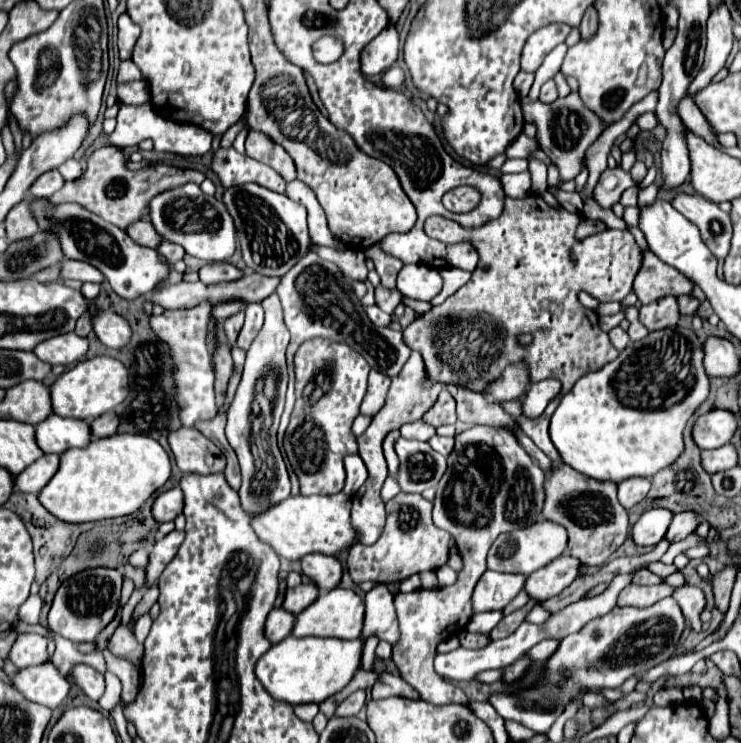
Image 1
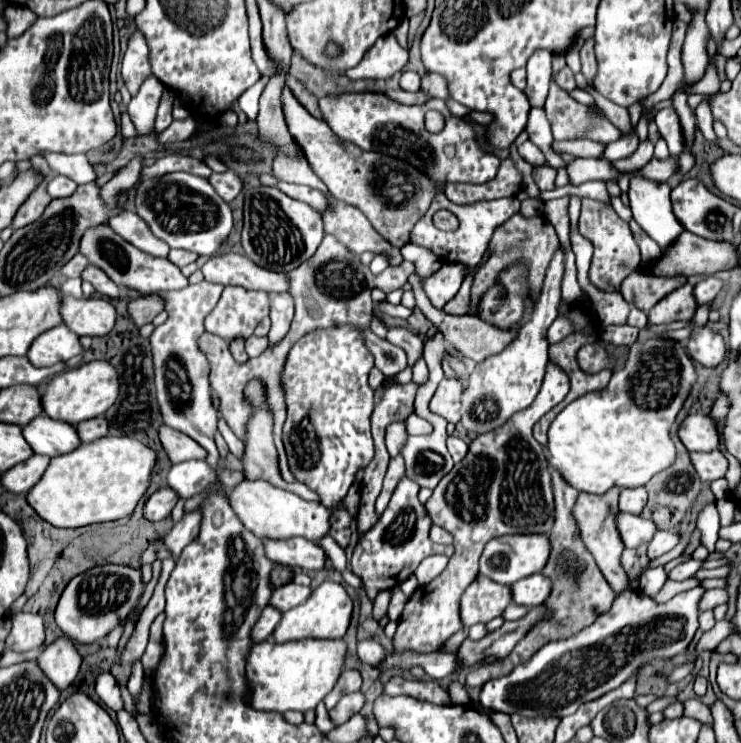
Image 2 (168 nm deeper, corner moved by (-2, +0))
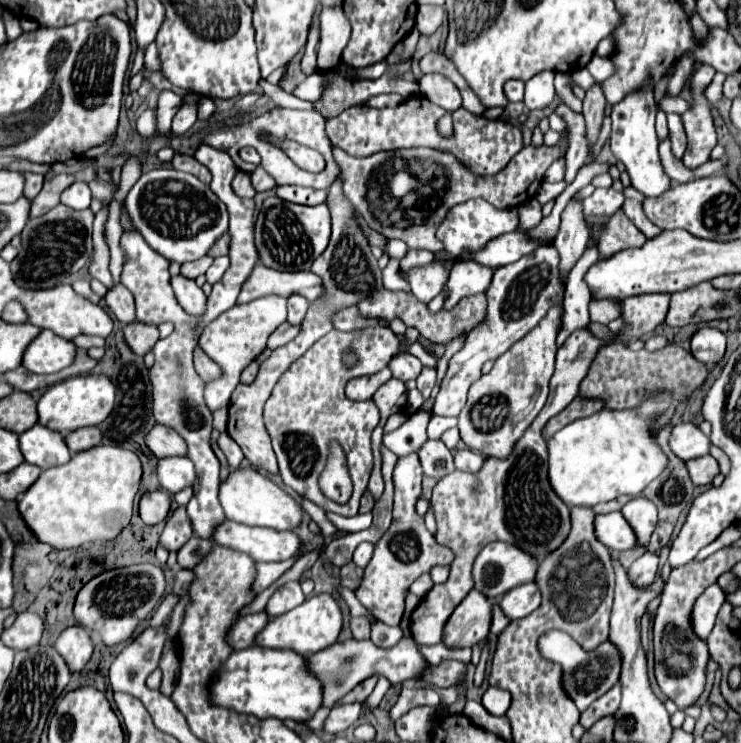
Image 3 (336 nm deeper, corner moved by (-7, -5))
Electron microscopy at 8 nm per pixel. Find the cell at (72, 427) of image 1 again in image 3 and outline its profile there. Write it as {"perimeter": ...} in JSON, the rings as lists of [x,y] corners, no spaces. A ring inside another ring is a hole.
{"perimeter":[[[35,424],[27,432],[19,434],[19,448],[23,452],[25,462],[35,464],[39,468],[61,466],[71,460],[71,452],[65,444],[65,438],[59,432],[51,432],[41,424]]]}

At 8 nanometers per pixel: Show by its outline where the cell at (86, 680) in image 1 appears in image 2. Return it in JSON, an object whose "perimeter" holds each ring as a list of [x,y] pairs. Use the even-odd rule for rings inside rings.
{"perimeter":[[[104,671],[100,673],[100,677],[96,679],[96,695],[100,697],[100,701],[110,707],[112,711],[118,711],[122,709],[122,699],[120,699],[120,689],[116,685],[116,679]]]}

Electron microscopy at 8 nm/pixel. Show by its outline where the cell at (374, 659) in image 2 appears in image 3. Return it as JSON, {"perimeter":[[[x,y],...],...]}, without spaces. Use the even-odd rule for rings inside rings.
{"perimeter":[[[365,616],[351,618],[351,632],[353,632],[353,638],[357,640],[369,638],[369,620]]]}

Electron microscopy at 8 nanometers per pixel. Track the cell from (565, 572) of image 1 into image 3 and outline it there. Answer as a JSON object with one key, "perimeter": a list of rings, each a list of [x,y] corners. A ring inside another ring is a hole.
{"perimeter":[[[531,582],[521,584],[519,588],[511,588],[511,592],[505,592],[499,606],[509,620],[519,620],[529,616],[535,608],[539,608],[539,604],[541,604],[541,592]]]}

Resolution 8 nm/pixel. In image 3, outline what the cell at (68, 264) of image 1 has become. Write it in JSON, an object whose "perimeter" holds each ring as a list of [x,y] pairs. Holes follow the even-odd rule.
{"perimeter":[[[115,284],[115,286],[105,294],[105,302],[107,302],[109,310],[115,314],[115,318],[117,318],[121,324],[131,324],[131,322],[135,322],[135,302],[133,302],[131,292],[129,292],[125,286]]]}

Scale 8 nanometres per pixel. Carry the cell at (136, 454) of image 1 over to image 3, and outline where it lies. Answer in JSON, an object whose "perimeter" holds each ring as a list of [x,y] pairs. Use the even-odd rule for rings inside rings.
{"perimeter":[[[95,446],[87,452],[73,454],[73,458],[63,466],[43,470],[35,484],[31,484],[31,488],[23,494],[19,502],[19,514],[23,516],[27,528],[31,528],[31,534],[39,542],[51,544],[51,548],[71,550],[79,548],[81,544],[97,544],[99,540],[111,542],[131,520],[133,500],[139,490],[139,482],[141,462],[133,452],[119,446]]]}

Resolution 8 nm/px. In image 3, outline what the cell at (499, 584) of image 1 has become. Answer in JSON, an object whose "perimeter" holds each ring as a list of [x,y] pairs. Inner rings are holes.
{"perimeter":[[[471,590],[447,620],[441,642],[447,648],[471,648],[489,634],[489,626],[491,604],[481,592]]]}

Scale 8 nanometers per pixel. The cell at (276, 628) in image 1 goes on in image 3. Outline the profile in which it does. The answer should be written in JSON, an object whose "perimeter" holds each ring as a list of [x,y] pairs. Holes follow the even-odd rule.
{"perimeter":[[[265,612],[241,616],[239,620],[235,620],[235,624],[231,624],[233,628],[227,630],[227,644],[231,644],[233,650],[243,650],[253,646],[257,632],[261,632],[267,622],[269,618],[265,616]]]}

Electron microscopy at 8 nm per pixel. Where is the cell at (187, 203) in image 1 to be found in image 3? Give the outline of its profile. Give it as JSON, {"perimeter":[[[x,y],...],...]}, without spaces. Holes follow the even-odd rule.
{"perimeter":[[[155,168],[145,172],[125,198],[125,210],[131,224],[147,240],[147,244],[169,262],[193,262],[207,254],[213,242],[229,228],[225,204],[199,182],[193,174],[173,168]]]}

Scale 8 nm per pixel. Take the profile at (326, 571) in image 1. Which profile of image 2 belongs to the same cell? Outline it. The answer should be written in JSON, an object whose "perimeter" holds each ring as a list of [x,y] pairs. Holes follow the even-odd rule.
{"perimeter":[[[264,539],[264,549],[268,559],[272,559],[274,563],[300,567],[302,571],[322,571],[326,565],[324,549],[308,539],[286,539],[286,541]]]}

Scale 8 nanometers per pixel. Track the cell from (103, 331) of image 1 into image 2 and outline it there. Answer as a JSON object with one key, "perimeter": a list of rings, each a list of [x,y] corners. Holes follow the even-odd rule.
{"perimeter":[[[62,297],[62,319],[76,335],[100,337],[108,335],[114,329],[116,311],[114,305],[106,299],[74,299]]]}

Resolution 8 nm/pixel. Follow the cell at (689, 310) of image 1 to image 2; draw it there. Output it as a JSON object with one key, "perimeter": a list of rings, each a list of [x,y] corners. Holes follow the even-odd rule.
{"perimeter":[[[704,279],[704,281],[700,281],[694,287],[694,299],[696,299],[698,307],[710,303],[718,295],[720,289],[722,289],[722,281],[720,279]]]}

